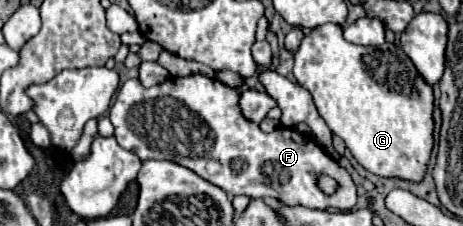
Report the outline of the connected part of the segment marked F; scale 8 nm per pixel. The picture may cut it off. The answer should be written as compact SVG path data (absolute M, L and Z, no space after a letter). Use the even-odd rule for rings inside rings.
M192 74L184 78L168 78L158 86L142 88L138 80L126 80L120 88L112 108L110 120L114 126L114 136L118 144L126 150L134 150L140 160L172 160L180 166L190 168L200 178L212 182L214 186L222 188L224 192L236 196L246 194L250 198L274 198L284 204L302 204L308 208L334 208L334 210L350 210L356 204L356 186L352 176L334 160L330 154L322 152L318 144L310 136L298 134L294 128L276 128L274 132L266 134L258 128L258 124L246 120L240 112L240 94L238 90L222 84L216 78ZM318 176L334 176L338 180L338 192L326 196L318 188Z

